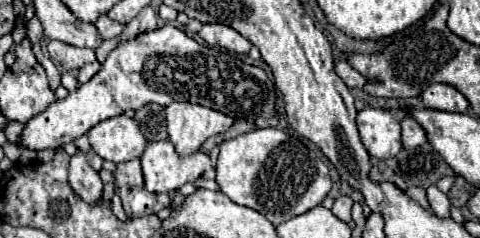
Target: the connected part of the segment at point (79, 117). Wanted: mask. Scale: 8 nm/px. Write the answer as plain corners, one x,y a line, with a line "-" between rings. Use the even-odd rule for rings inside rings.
167,23
161,29
141,33
113,49
101,65
101,71
93,75
89,83
79,85
77,91
49,105
43,113
39,113
39,117
27,121
17,145
33,151
63,147
65,143
73,143
85,135
97,123
123,115
127,109
137,111
149,103
167,107
173,101
207,105
215,111
227,113
235,121
255,121
257,117
267,119
275,115
277,89
261,67
249,65
237,55
199,45
179,27

